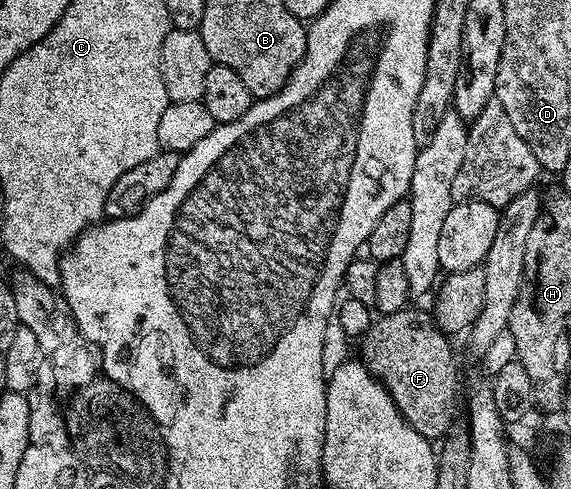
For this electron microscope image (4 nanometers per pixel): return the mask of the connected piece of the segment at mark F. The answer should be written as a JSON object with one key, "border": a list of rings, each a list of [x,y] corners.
{"border":[[[415,306],[398,310],[398,314],[380,316],[373,319],[370,330],[359,337],[359,359],[366,365],[368,371],[384,385],[390,398],[398,406],[402,418],[418,434],[436,442],[448,435],[453,427],[452,419],[456,416],[456,356],[452,353],[449,337],[433,320],[431,311]]]}

